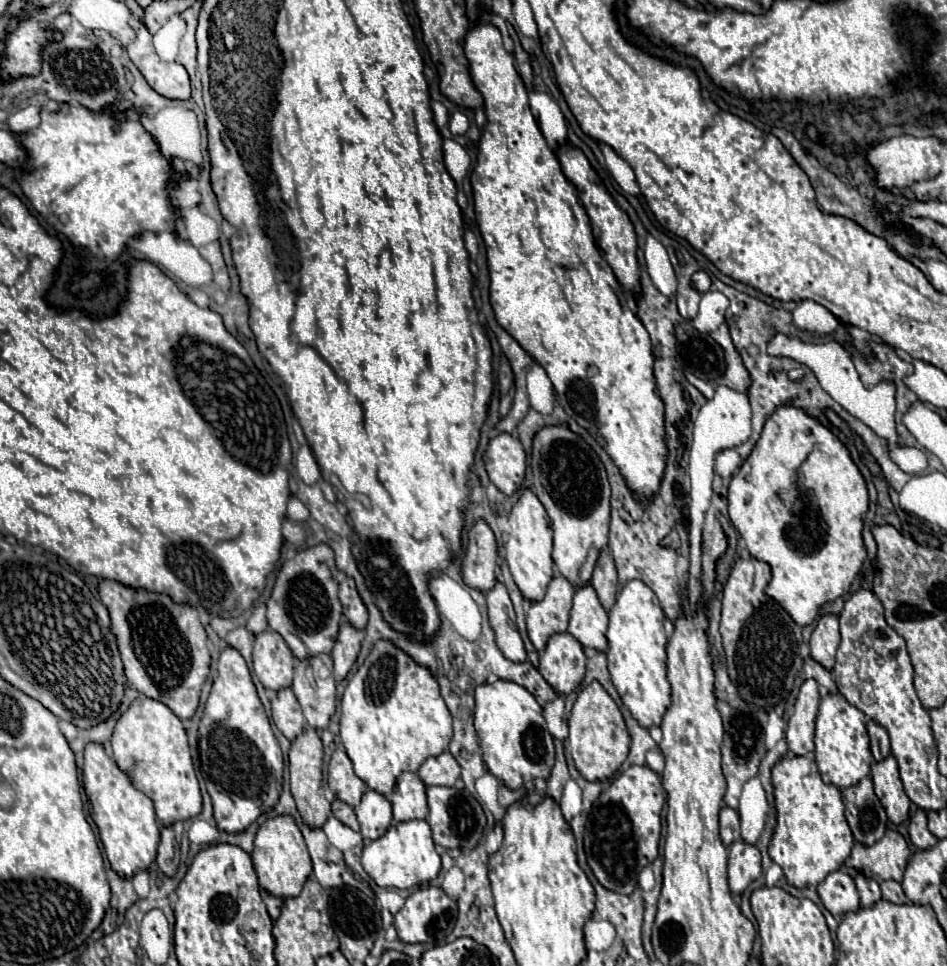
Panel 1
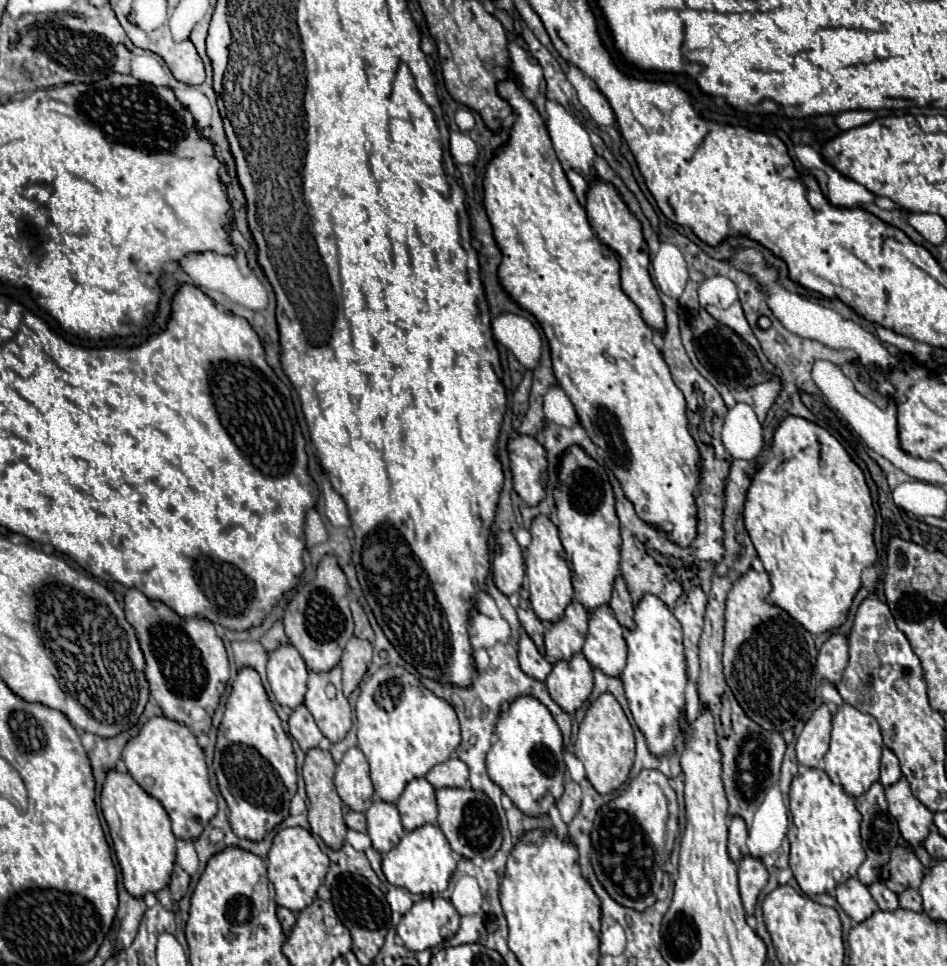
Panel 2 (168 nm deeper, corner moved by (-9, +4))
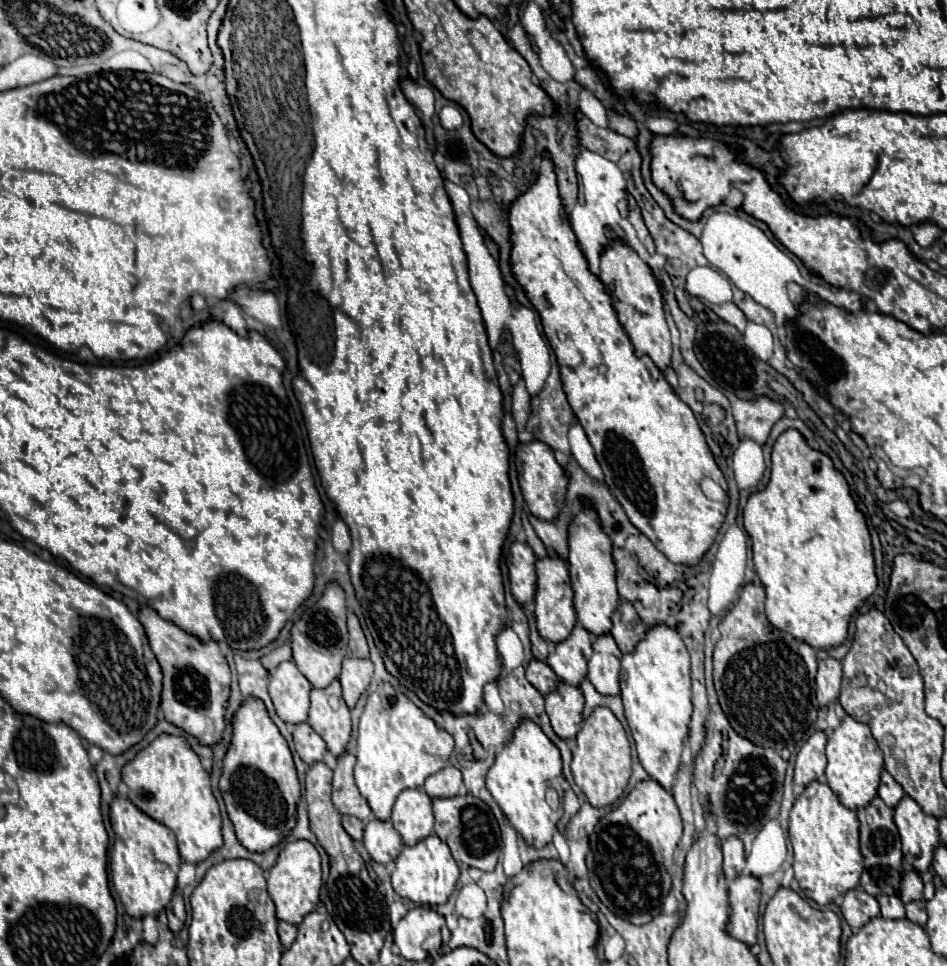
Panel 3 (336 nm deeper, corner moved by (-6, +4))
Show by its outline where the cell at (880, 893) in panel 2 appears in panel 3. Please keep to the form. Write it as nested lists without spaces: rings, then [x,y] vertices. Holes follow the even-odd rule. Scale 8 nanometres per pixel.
[[[877,896],[877,902],[881,904],[881,916],[883,918],[905,918],[905,908],[903,902],[899,900],[899,896]]]

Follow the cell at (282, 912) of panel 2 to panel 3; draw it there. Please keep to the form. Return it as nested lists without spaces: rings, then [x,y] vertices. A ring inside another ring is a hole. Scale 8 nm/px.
[[[279,922],[279,938],[281,938],[281,944],[285,948],[289,948],[293,942],[295,942],[295,936],[297,936],[297,926],[289,924],[289,922]]]

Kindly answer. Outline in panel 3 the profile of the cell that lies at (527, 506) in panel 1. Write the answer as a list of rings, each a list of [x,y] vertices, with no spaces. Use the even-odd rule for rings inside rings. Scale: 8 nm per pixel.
[[[537,558],[537,590],[535,590],[535,624],[539,634],[549,642],[561,642],[569,636],[575,626],[575,608],[573,608],[573,588],[569,580],[569,568],[563,558]]]

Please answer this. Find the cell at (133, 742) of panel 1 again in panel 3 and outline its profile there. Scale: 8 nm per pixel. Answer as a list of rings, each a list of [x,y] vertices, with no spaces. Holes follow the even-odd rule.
[[[159,734],[149,746],[139,750],[131,762],[123,766],[123,782],[127,784],[129,800],[147,816],[173,830],[183,860],[197,864],[223,844],[221,814],[211,792],[209,774],[199,756],[183,736]]]

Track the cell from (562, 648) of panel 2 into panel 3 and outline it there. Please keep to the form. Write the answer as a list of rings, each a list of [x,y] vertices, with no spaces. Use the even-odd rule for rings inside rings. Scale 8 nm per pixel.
[[[575,624],[571,634],[559,644],[555,644],[553,654],[549,654],[547,658],[547,664],[561,680],[577,686],[587,672],[589,658],[591,658],[591,634],[581,624]]]

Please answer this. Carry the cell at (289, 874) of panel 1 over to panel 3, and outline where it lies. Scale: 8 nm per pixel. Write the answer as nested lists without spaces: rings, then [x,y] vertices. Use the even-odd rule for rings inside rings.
[[[309,840],[287,842],[285,848],[279,852],[275,866],[267,872],[267,890],[275,902],[277,918],[297,926],[305,918],[305,914],[317,908],[319,888],[321,888],[321,856],[317,848]]]

